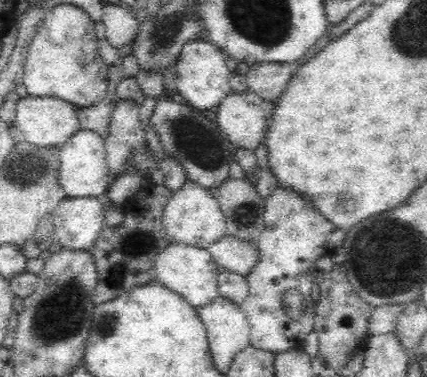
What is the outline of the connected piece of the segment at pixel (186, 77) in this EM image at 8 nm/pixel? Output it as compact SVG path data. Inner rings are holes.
M211 41L186 42L176 67L179 94L199 108L213 108L230 91L228 78L231 72L227 69L220 47Z

